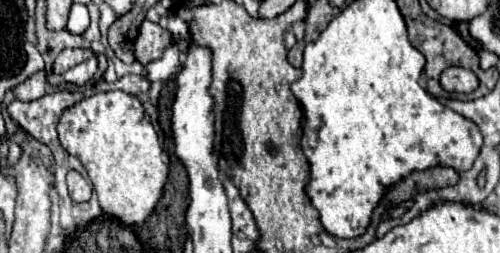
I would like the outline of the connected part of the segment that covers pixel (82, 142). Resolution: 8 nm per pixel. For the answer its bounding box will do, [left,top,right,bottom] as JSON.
[58,90,168,226]

